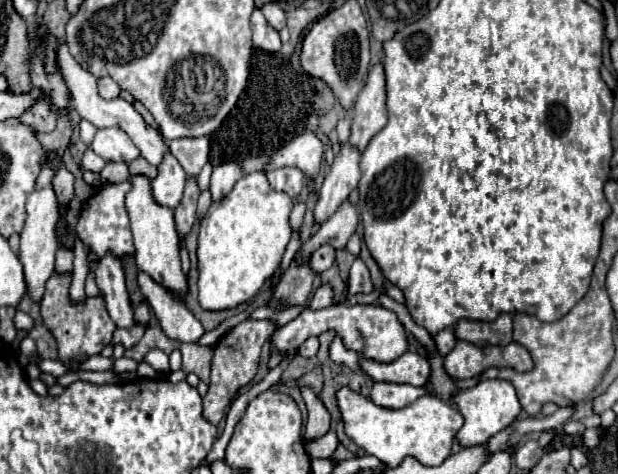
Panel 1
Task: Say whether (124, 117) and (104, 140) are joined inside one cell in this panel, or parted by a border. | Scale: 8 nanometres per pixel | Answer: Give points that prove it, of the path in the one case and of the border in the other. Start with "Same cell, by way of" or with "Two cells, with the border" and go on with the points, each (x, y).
Two cells, with the border (98, 129), (114, 126), (121, 127), (139, 148), (140, 156)

